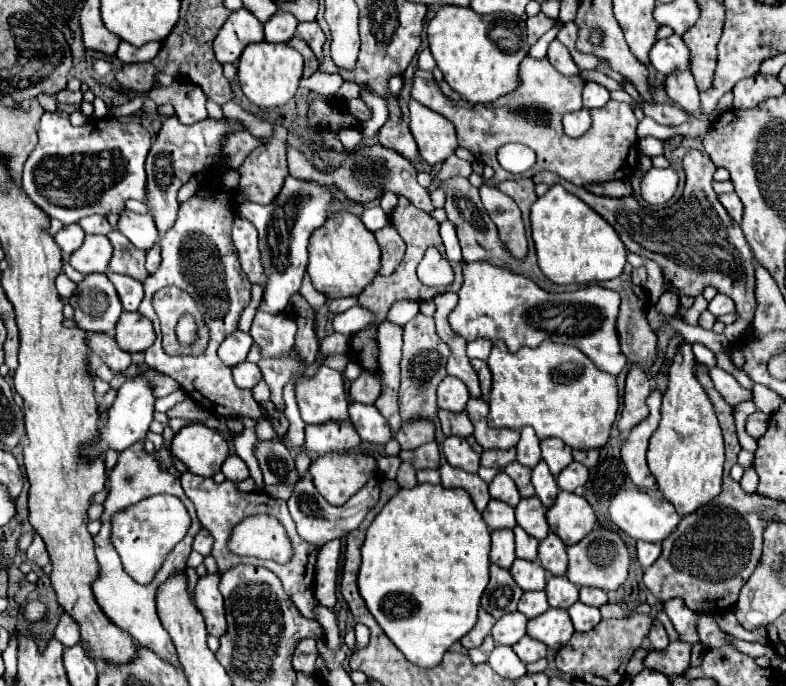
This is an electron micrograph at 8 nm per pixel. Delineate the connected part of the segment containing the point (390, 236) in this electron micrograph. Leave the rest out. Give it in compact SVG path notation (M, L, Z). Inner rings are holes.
M386 224L382 230L374 232L374 236L382 248L380 276L390 276L404 258L404 240L398 236L398 232L396 232L396 228L392 228L392 224Z

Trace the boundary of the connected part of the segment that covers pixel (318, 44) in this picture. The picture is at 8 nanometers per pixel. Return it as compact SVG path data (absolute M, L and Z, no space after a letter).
M302 22L302 24L298 24L296 34L300 34L308 42L308 46L316 54L316 58L322 60L322 46L324 46L326 36L324 36L322 28L318 26L318 22Z

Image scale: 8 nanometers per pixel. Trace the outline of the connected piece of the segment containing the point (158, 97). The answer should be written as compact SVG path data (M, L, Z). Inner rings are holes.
M176 78L168 88L152 88L148 98L152 98L156 104L172 104L182 124L196 124L208 118L206 94L188 78Z

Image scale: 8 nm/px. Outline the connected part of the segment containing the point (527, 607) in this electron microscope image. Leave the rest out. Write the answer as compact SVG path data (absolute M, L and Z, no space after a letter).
M524 592L518 602L518 612L522 612L526 618L536 618L548 610L546 592Z

